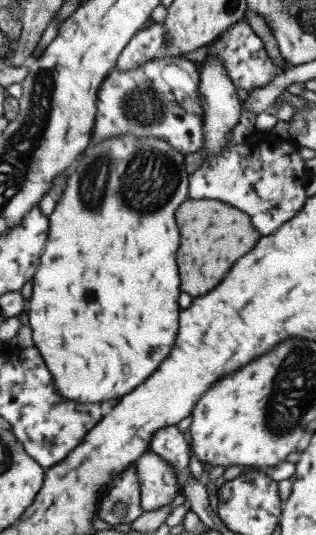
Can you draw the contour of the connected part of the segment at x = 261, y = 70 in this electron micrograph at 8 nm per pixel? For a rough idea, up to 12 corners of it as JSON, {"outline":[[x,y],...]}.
{"outline":[[245,22],[207,45],[235,89],[267,86],[281,72]]}

